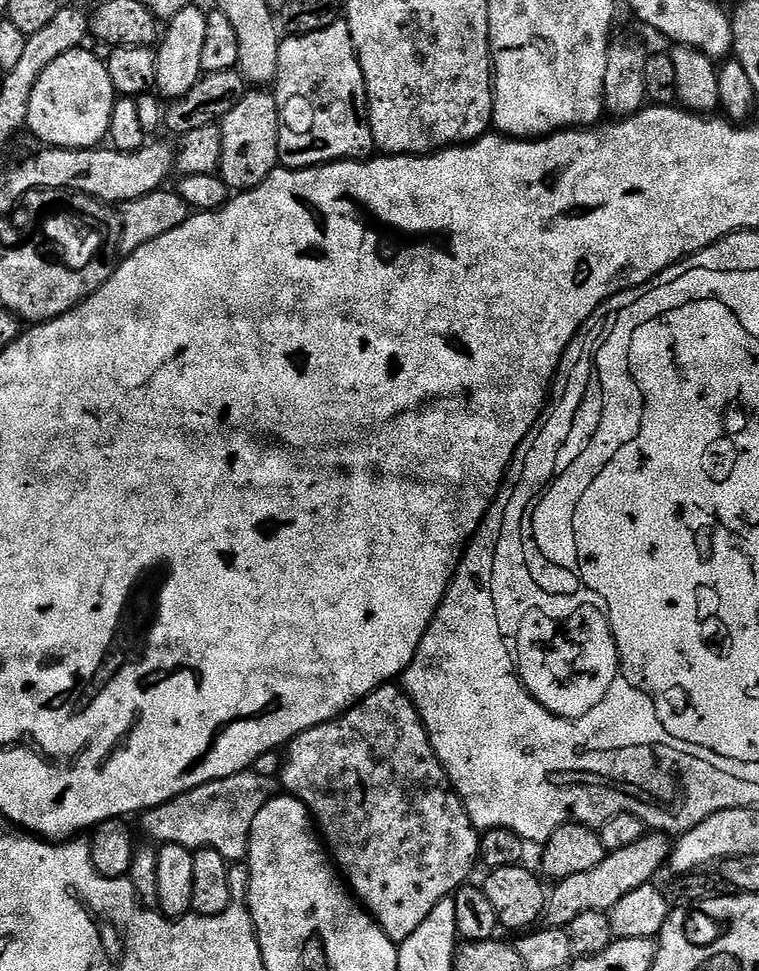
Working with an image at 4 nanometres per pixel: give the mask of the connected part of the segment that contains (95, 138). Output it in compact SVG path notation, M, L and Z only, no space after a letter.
M78 47L73 52L62 54L62 58L54 58L54 62L46 66L46 70L38 78L34 94L30 94L26 128L29 133L32 131L41 140L41 145L49 148L95 148L108 140L110 114L114 114L118 97L110 82L107 63L98 59L95 51L84 51L83 47Z

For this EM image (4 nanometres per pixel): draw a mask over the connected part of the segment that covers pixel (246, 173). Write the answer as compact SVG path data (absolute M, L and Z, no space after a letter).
M268 90L245 91L242 102L230 110L224 119L219 121L220 133L222 134L222 158L218 175L224 179L226 186L237 193L248 192L258 187L280 164L278 154L278 138L280 137L280 111L276 105L275 95Z

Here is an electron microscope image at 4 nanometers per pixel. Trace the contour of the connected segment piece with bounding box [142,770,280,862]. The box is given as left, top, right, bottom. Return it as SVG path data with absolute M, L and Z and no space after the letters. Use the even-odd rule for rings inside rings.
M249 770L236 772L230 778L203 784L157 808L149 808L142 820L149 836L158 844L178 844L191 848L217 850L230 862L243 861L249 850L253 822L268 800L280 790L279 781Z

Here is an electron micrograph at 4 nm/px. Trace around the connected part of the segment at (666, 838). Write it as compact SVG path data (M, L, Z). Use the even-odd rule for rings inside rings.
M655 830L649 831L641 840L634 842L634 846L626 846L626 850L614 850L607 853L594 870L586 870L582 874L570 874L570 878L559 881L555 885L556 889L551 889L548 907L546 909L546 920L551 927L567 929L578 914L587 912L606 912L612 911L630 890L638 890L638 886L651 884L657 878L660 867L669 863L672 848L674 845L673 837Z

